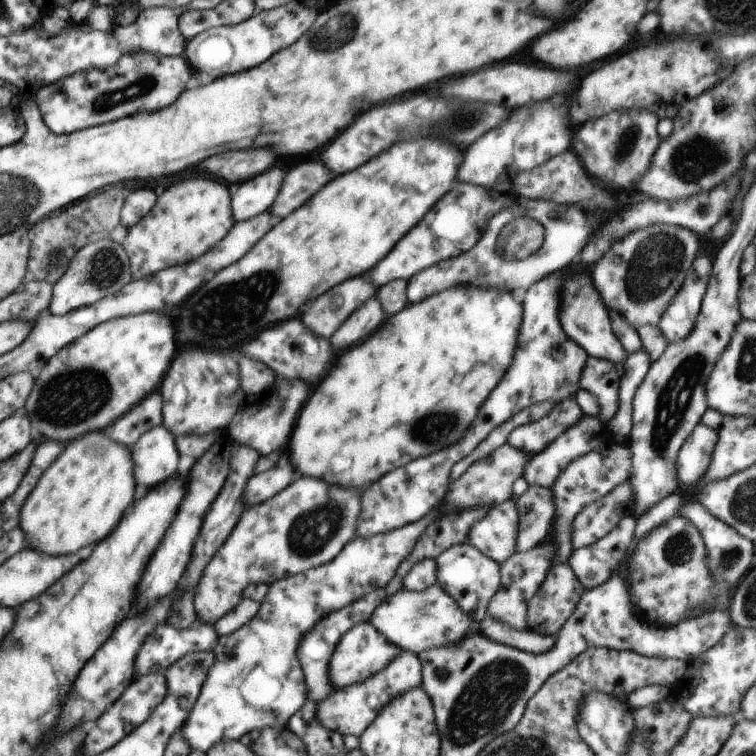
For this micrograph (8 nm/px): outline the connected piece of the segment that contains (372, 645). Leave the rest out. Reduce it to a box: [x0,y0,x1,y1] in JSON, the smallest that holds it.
[329,620,400,689]

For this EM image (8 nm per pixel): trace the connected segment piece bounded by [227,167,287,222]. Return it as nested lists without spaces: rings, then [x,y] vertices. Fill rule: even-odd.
[[[273,167],[250,180],[228,183],[233,220],[241,222],[266,213],[276,200],[286,176],[286,171]]]

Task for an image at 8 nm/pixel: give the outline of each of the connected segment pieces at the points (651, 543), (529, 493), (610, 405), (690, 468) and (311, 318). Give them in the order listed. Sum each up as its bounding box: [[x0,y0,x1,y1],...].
[[626,516,731,624],[516,486,556,553],[579,356,620,426],[675,423,718,486],[302,278,376,342]]

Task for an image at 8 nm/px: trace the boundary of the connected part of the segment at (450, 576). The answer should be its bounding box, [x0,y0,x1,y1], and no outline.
[435,543,501,624]

